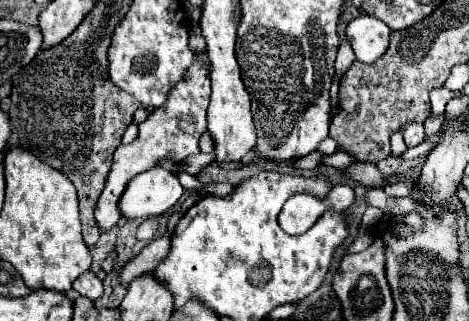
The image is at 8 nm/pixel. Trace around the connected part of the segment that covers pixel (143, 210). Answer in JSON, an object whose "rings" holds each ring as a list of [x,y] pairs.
{"rings":[[[154,166],[136,174],[128,182],[118,202],[118,210],[126,220],[146,220],[170,210],[182,194],[184,188],[176,174],[164,170],[162,166]]]}

